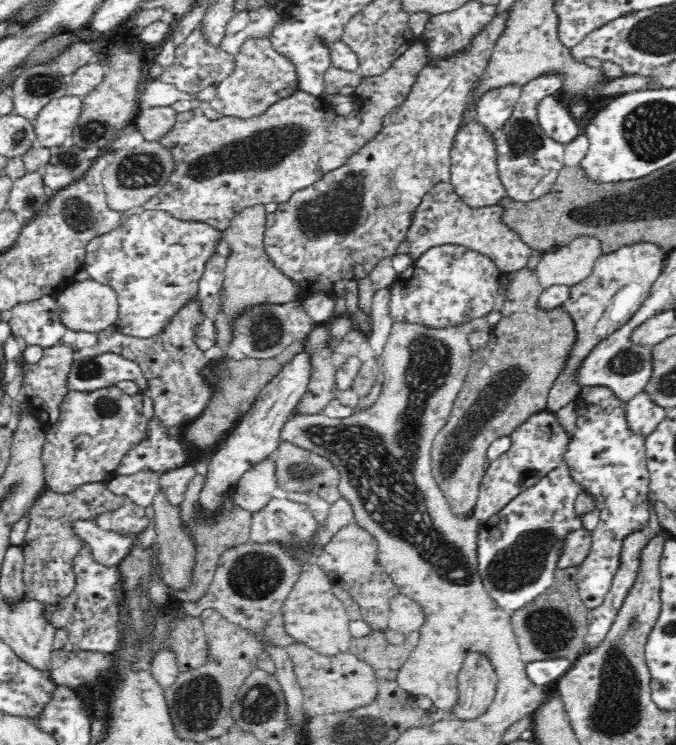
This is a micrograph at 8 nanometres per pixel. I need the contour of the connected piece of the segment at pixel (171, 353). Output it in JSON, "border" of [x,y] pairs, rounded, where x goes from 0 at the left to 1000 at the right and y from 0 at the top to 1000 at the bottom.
{"border":[[[287,400],[266,419],[254,427],[246,443],[231,454],[201,454],[180,448],[170,440],[146,443],[143,446],[145,467],[151,474],[172,474],[203,486],[216,509],[219,523],[214,528],[226,553],[240,562],[246,573],[266,572],[269,576],[288,565],[302,553],[311,540],[314,523],[299,503],[299,497],[311,486],[299,470],[293,470],[286,460],[288,440],[302,430],[296,419],[294,400]]]}

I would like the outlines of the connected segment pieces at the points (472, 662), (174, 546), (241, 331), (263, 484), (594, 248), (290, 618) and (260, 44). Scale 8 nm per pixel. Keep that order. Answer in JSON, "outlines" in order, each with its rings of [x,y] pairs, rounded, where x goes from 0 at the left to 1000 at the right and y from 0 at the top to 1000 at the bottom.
{"outlines":[[[[713,874],[694,875],[678,905],[678,942],[666,961],[701,966],[729,941],[737,909],[725,882]]],[[[235,658],[228,670],[228,686],[231,689],[229,709],[234,729],[237,729],[235,750],[240,776],[254,791],[281,792],[288,787],[287,760],[290,760],[293,737],[290,737],[286,725],[281,725],[281,719],[266,697],[266,682],[254,681],[254,678],[246,672],[238,658]]],[[[444,407],[376,411],[352,427],[343,462],[357,475],[364,475],[362,481],[393,483],[411,478],[433,459],[450,459],[464,436]]],[[[399,615],[361,636],[357,650],[346,660],[345,672],[349,679],[370,689],[382,687],[404,667],[402,660],[408,655],[405,617]]],[[[873,317],[852,321],[839,330],[803,340],[791,358],[800,387],[849,384],[876,368],[883,346],[891,342],[888,325]]],[[[467,754],[460,756],[444,770],[441,781],[430,789],[414,819],[420,828],[423,850],[435,855],[436,860],[447,860],[482,881],[500,881],[515,875],[522,858],[510,813],[490,793],[493,783]]],[[[367,51],[348,72],[349,94],[328,107],[321,117],[321,128],[309,140],[331,156],[370,158],[382,156],[411,133],[423,132],[439,122],[436,91],[425,78],[413,75],[402,66],[398,51]]]]}

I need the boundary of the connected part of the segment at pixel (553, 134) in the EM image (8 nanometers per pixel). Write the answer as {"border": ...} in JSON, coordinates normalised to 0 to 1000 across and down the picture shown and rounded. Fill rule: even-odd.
{"border":[[[820,129],[805,132],[794,146],[794,160],[802,174],[822,191],[840,193],[862,180],[852,166],[851,153]]]}

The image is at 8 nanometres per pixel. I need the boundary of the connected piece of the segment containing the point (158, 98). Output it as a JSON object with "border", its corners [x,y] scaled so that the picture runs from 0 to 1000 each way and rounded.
{"border":[[[237,106],[228,110],[212,110],[206,123],[204,146],[214,146],[229,142],[254,142],[265,134],[287,136],[294,142],[296,137],[288,136],[288,128],[277,123],[266,123],[257,114],[240,110]]]}

